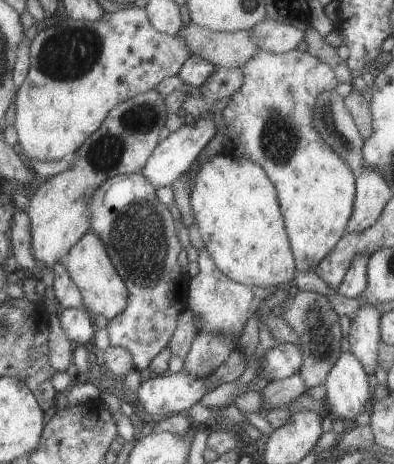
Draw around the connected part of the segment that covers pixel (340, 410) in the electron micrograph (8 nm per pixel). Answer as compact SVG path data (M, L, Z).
M343 352L329 370L327 379L324 381L326 398L331 405L331 411L351 425L356 424L356 415L369 409L370 404L374 401L371 393L369 393L369 377L367 374L364 365L355 357L353 352Z

